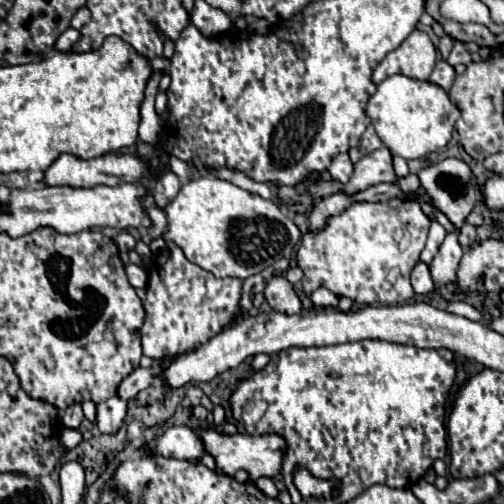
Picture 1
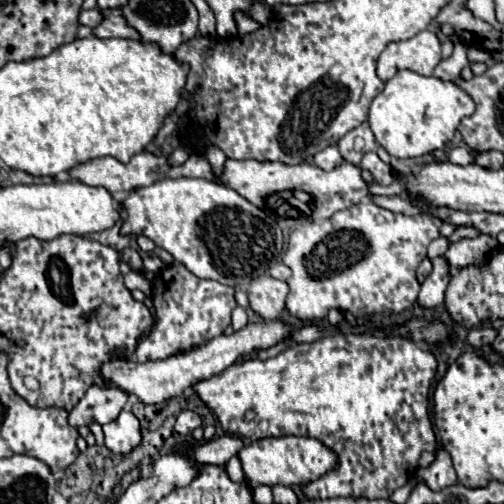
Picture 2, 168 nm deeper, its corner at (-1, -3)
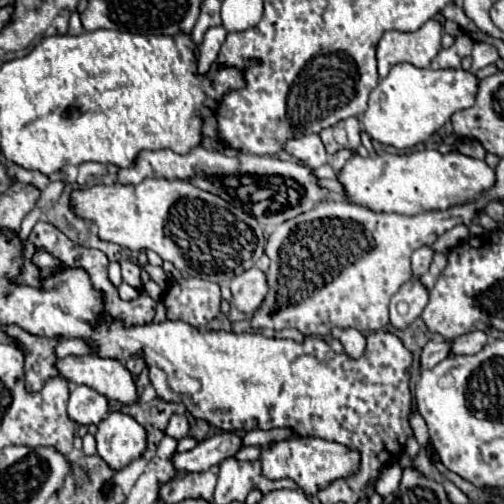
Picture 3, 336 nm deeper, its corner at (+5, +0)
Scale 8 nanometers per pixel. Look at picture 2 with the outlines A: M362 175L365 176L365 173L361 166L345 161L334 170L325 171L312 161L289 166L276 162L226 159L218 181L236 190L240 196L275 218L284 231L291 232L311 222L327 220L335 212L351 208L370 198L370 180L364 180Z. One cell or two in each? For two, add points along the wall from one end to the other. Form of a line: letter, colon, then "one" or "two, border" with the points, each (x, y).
A: one

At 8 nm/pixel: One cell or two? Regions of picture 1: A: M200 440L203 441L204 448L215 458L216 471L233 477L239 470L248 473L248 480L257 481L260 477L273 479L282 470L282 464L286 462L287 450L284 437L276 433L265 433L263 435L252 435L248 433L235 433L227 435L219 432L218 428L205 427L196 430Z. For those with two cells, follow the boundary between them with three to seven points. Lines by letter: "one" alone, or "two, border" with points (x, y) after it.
A: one

